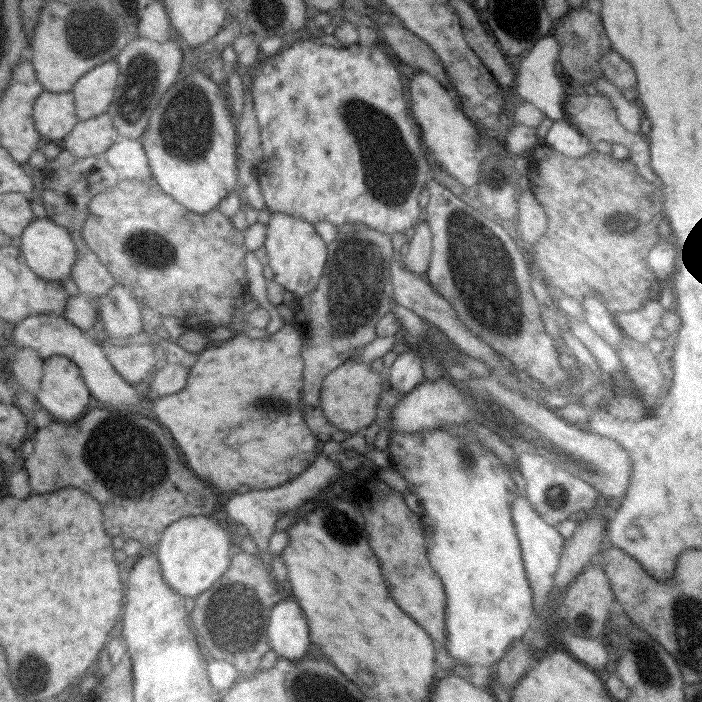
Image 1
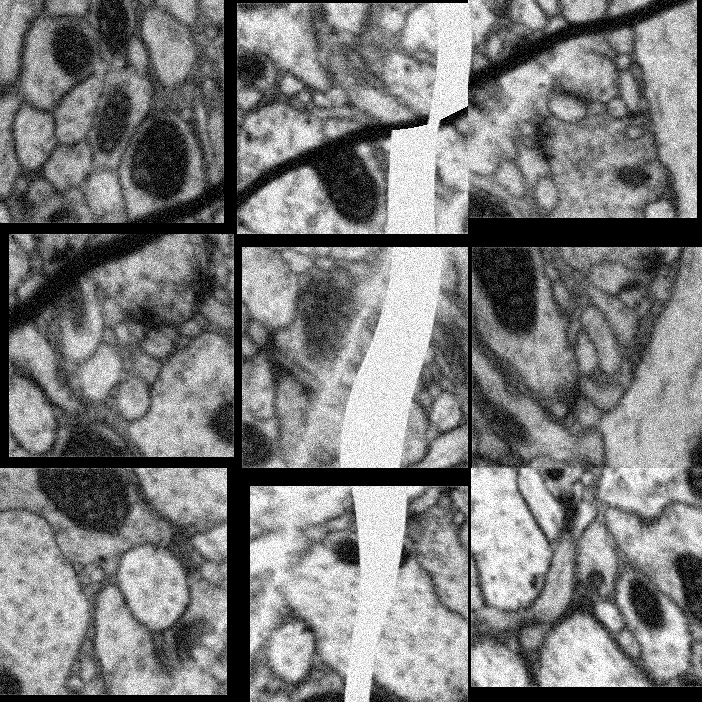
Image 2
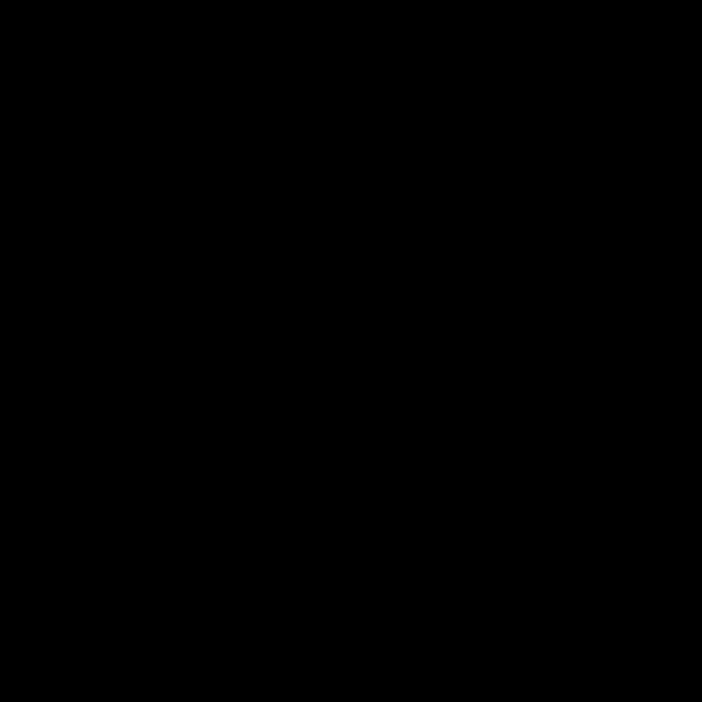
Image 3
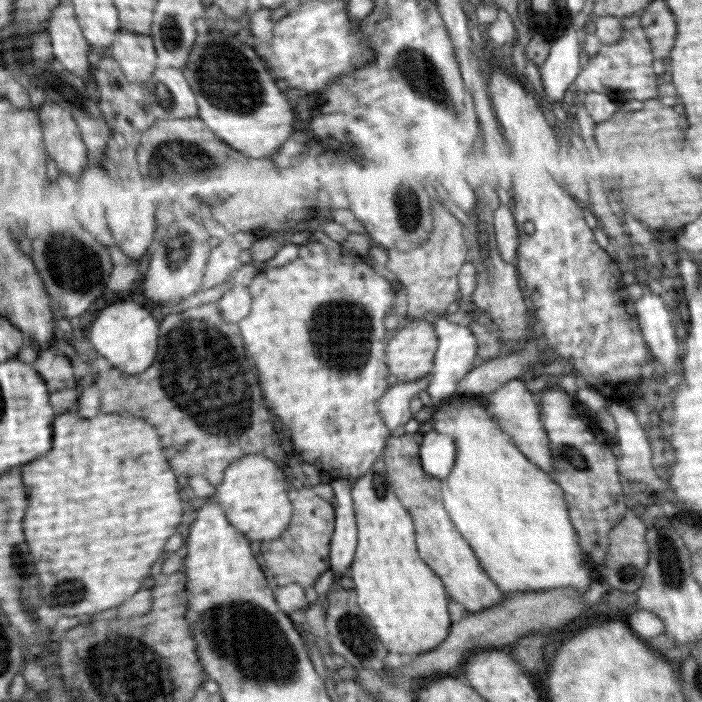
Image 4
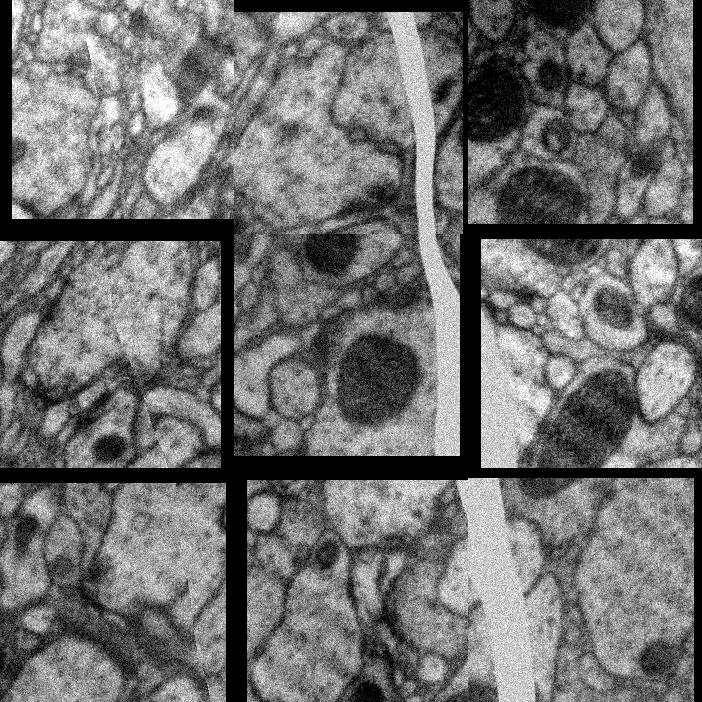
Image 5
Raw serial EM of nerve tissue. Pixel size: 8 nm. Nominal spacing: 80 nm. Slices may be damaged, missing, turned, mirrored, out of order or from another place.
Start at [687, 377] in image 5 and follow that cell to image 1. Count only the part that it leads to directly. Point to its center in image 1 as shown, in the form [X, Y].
[64, 393]

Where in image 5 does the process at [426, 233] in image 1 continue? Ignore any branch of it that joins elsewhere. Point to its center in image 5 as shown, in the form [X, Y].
[205, 284]

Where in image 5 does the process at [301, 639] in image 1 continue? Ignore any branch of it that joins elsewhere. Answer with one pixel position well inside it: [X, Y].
[367, 564]

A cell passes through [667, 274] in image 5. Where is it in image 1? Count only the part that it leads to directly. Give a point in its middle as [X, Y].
[50, 252]

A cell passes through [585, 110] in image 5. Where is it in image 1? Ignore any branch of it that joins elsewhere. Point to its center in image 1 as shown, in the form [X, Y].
[91, 138]

